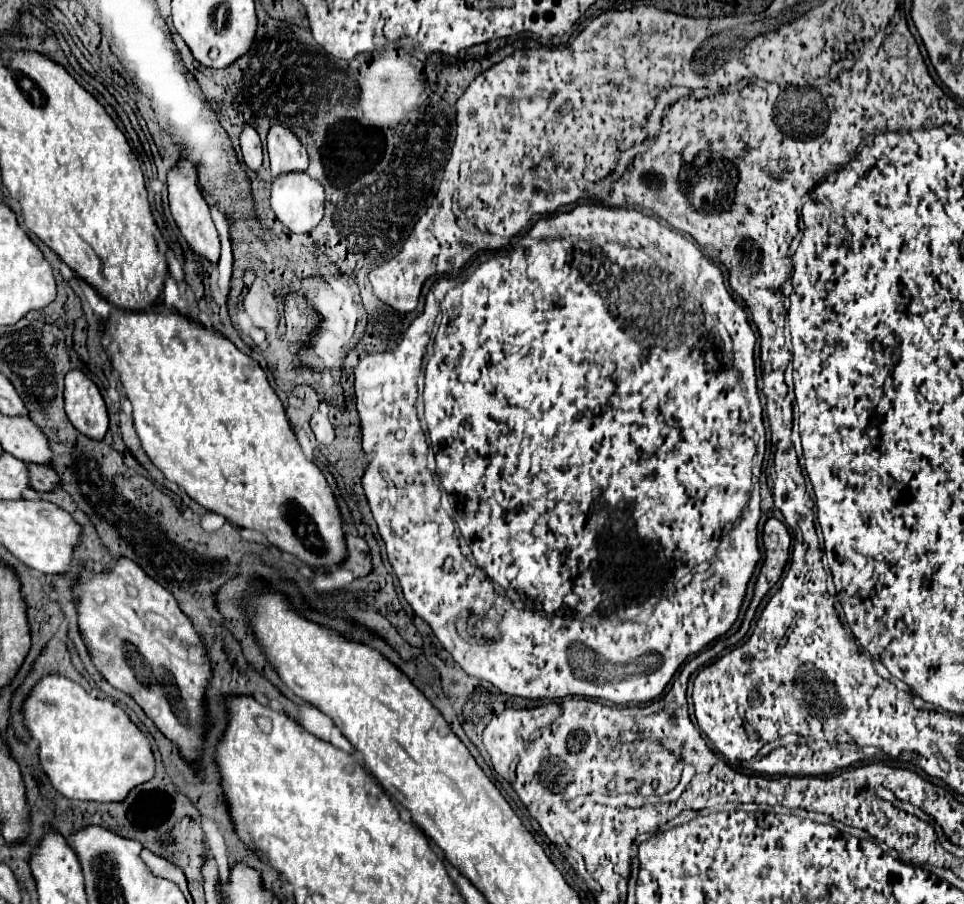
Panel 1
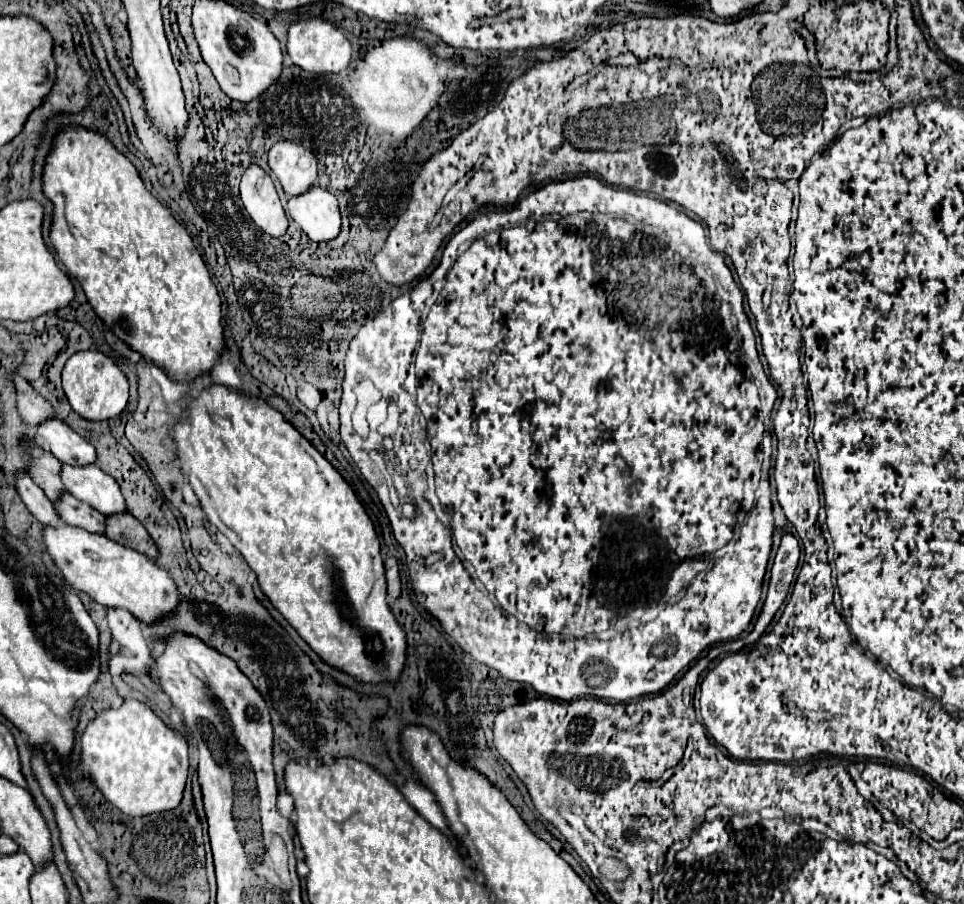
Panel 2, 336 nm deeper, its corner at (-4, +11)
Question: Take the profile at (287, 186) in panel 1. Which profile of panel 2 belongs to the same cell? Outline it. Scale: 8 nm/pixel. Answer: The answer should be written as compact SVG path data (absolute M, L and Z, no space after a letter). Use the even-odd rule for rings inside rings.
M312 186L310 192L290 198L288 210L294 222L314 242L332 240L340 232L338 202L328 190L320 186Z

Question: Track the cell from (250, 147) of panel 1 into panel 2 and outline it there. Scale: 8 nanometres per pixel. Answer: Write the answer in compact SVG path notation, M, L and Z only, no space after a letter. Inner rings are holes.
M250 164L240 182L240 198L250 218L270 236L282 236L288 220L272 178L258 166Z

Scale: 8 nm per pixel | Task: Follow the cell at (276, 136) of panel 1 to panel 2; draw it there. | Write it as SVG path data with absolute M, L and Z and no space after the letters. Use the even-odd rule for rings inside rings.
M282 140L268 152L268 166L280 180L286 196L298 196L312 188L318 176L316 156L300 144Z

